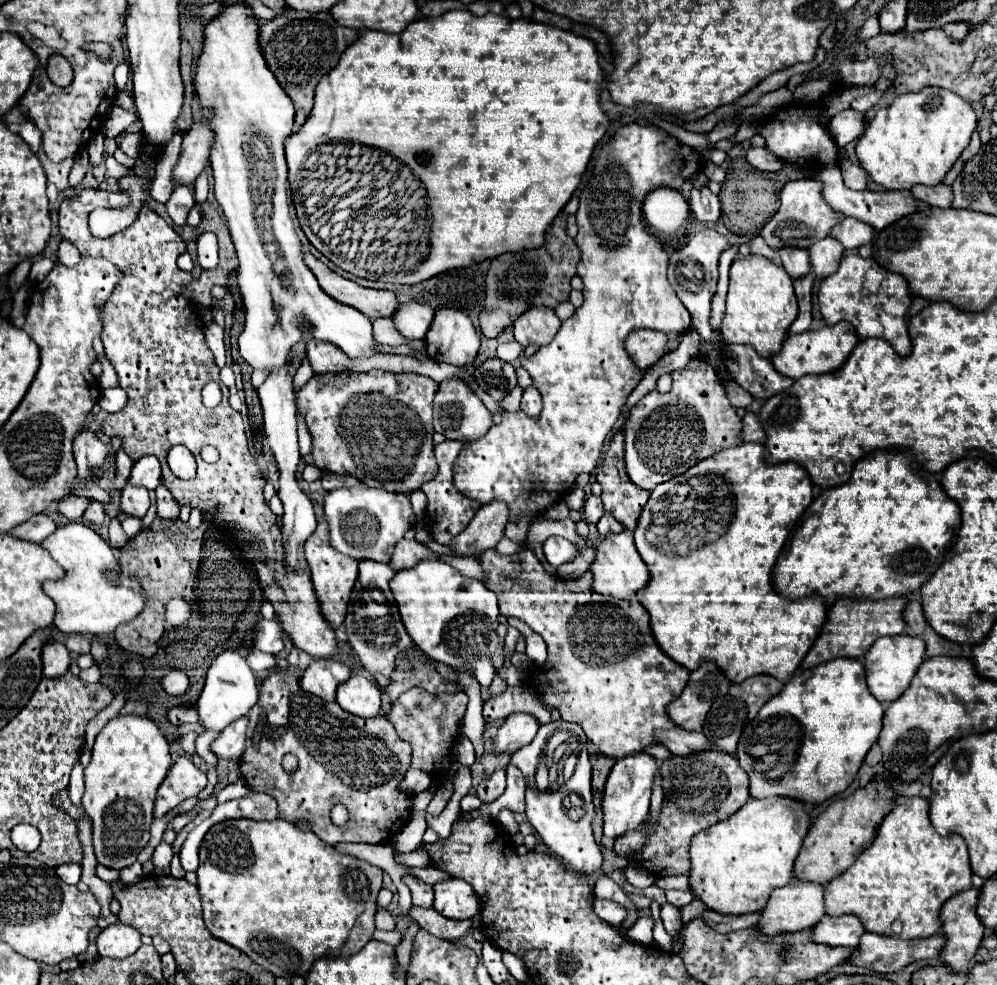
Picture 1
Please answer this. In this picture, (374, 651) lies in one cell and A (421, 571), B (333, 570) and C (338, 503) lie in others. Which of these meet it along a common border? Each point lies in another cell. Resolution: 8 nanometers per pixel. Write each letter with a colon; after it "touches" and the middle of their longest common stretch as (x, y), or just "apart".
A: touches (397, 608)
B: touches (351, 591)
C: touches (373, 560)

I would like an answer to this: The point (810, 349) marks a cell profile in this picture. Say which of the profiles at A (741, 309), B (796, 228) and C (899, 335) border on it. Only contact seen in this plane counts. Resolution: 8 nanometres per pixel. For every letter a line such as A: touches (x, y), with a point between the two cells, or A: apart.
A: touches (779, 349)
B: apart
C: touches (846, 321)

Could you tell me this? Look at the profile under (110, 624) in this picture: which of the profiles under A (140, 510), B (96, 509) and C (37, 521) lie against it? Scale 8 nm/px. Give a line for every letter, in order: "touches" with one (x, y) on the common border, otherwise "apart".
A: apart
B: touches (88, 524)
C: touches (49, 535)

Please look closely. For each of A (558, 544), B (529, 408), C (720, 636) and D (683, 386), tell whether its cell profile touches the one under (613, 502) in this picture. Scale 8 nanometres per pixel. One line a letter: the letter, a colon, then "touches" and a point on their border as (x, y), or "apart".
A: apart
B: apart
C: touches (642, 511)
D: touches (626, 468)

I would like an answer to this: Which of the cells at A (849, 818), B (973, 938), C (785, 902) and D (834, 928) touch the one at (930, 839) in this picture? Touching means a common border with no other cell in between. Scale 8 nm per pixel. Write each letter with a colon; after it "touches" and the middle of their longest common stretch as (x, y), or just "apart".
A: touches (865, 847)
B: touches (944, 903)
C: touches (824, 900)
D: touches (850, 913)

